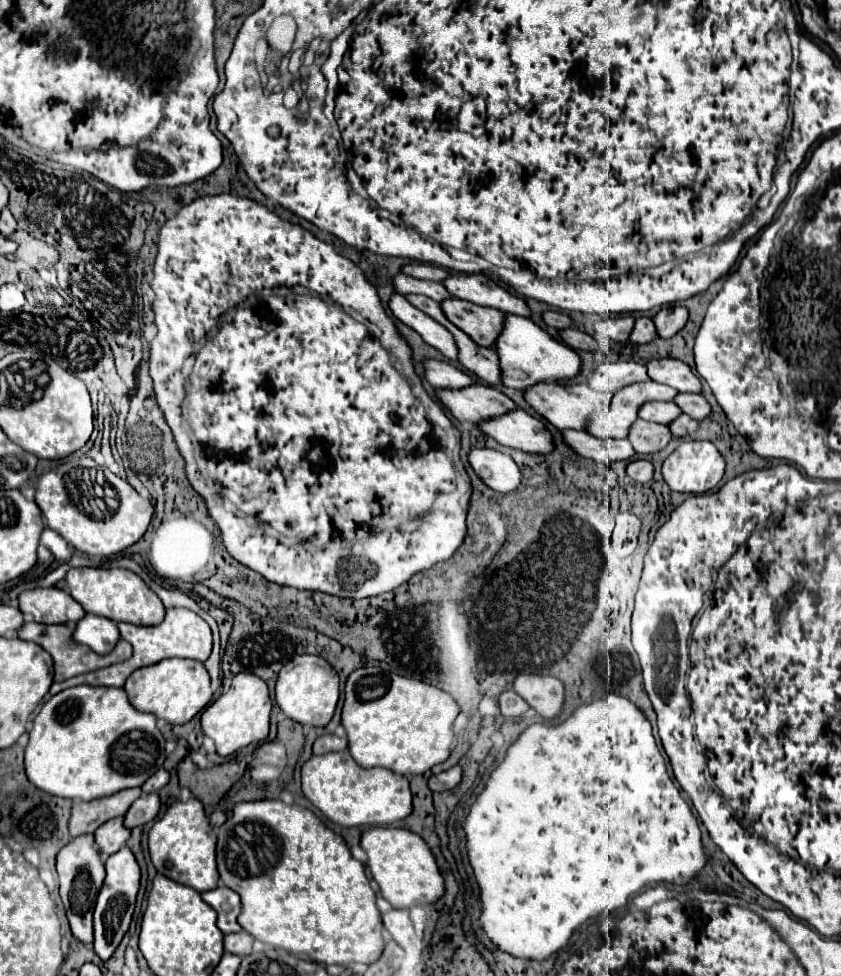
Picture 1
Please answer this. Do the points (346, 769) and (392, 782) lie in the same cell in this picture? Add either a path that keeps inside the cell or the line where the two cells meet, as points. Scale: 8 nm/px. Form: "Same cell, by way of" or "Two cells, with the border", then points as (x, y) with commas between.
Same cell, by way of (381, 778)

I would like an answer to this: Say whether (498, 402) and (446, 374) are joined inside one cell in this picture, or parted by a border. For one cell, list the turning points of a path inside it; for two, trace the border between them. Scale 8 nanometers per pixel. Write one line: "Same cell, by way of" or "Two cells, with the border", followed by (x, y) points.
Two cells, with the border (437, 390), (462, 390), (464, 389), (464, 387), (475, 385), (476, 381)

